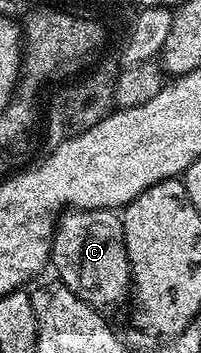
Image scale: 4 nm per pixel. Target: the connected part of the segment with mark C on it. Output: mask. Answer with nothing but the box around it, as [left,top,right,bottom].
[50,208,133,310]

